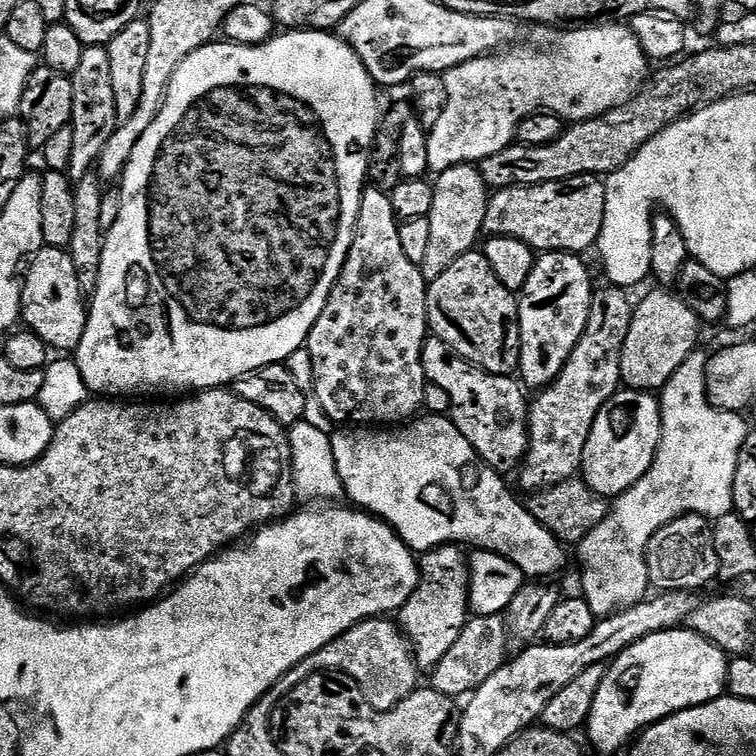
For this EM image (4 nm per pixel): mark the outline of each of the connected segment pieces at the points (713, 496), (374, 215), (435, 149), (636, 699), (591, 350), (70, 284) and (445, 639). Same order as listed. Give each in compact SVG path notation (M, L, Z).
M697 350L689 354L686 362L682 362L682 366L678 366L678 370L674 370L674 374L670 378L670 382L666 382L666 386L659 393L660 402L660 445L656 451L654 462L650 466L650 470L646 470L646 474L640 479L633 488L626 490L620 496L615 497L611 501L606 518L602 518L602 522L598 522L598 526L594 526L594 530L590 530L590 534L586 534L586 538L580 541L578 551L580 551L580 560L584 563L584 592L583 599L588 601L590 610L594 610L596 617L603 617L605 614L618 612L626 608L639 604L641 600L649 595L650 585L648 583L648 547L650 546L650 538L654 538L654 534L658 534L658 530L662 530L662 526L666 526L670 522L674 522L674 518L679 516L707 516L709 518L719 518L729 515L733 511L732 507L732 491L734 490L734 470L738 466L738 454L742 450L744 440L747 438L750 425L743 419L745 418L738 412L723 412L720 408L715 408L708 400L706 395L706 366L708 365L709 353L703 350Z
M379 186L365 187L364 193L360 196L360 205L358 206L358 218L356 219L356 229L352 245L348 251L346 262L338 274L336 284L330 290L326 306L322 314L318 314L318 322L308 335L306 353L308 360L312 363L312 388L314 398L326 410L328 417L338 426L400 426L405 422L411 421L424 408L424 367L422 366L422 346L430 335L428 326L428 285L420 273L419 263L415 259L408 257L408 252L404 249L404 240L400 237L401 225L398 223L394 214L391 195L385 189Z
M596 22L591 26L576 26L571 30L556 30L553 32L556 33L548 40L548 52L543 52L540 48L516 48L517 46L512 46L507 50L501 50L490 56L480 56L476 60L460 64L458 67L451 68L450 71L443 73L442 82L446 86L448 101L438 118L438 122L434 122L434 126L428 132L428 149L430 150L428 166L433 173L445 172L450 170L450 166L458 166L459 164L479 165L480 161L490 158L490 154L498 154L517 139L516 132L519 130L521 122L528 116L545 111L560 117L564 122L579 122L581 120L589 120L590 118L598 118L618 106L630 103L639 94L644 83L648 81L650 75L649 58L644 52L642 42L636 37L636 33L632 31L627 23Z
M687 626L650 634L622 650L607 665L588 715L586 733L600 752L627 749L651 724L725 695L729 657L714 642Z
M615 286L597 287L592 294L590 314L586 322L586 330L582 338L578 338L578 346L570 354L564 369L558 374L554 383L547 388L537 391L528 409L528 452L518 469L520 484L525 493L538 492L542 488L549 488L563 480L571 480L581 471L584 463L586 442L590 438L590 430L606 402L621 387L620 382L620 351L626 342L626 334L630 330L632 321L633 301L628 301L629 293L623 288Z
M44 246L31 257L27 268L28 273L22 276L20 320L28 323L25 325L46 341L49 349L71 353L82 342L88 321L86 294L79 288L72 255L63 248Z
M443 544L441 548L431 548L419 557L420 584L410 594L408 601L400 607L398 623L408 641L412 644L412 653L416 659L416 667L421 673L431 673L432 669L442 662L442 657L458 642L458 634L462 634L465 624L470 619L468 607L468 556L463 547L455 544Z

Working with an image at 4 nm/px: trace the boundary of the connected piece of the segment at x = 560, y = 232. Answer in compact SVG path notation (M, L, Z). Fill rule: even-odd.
M579 176L558 182L546 182L538 186L517 186L493 191L488 198L484 232L489 237L509 236L527 244L537 253L571 252L584 254L588 247L595 245L602 234L602 226L607 220L606 190L604 180L599 176Z

